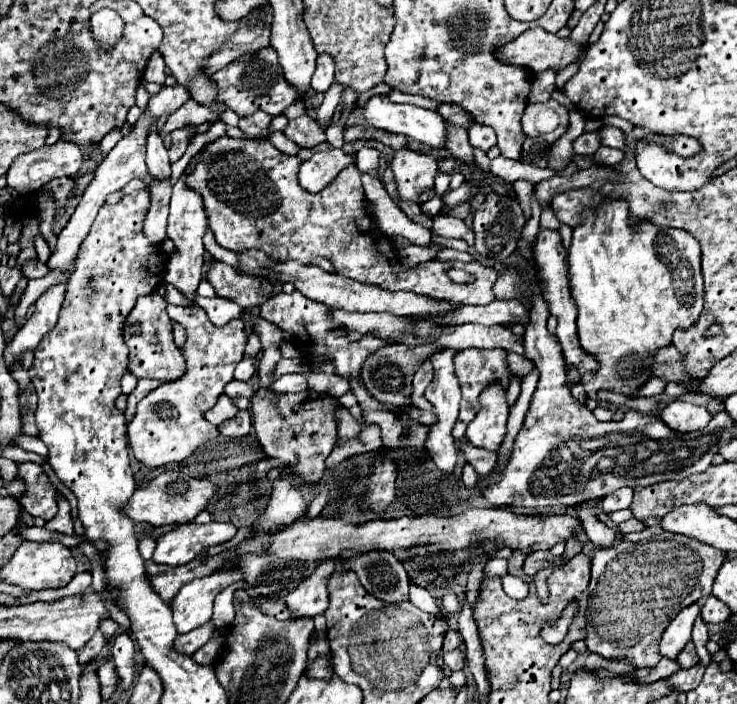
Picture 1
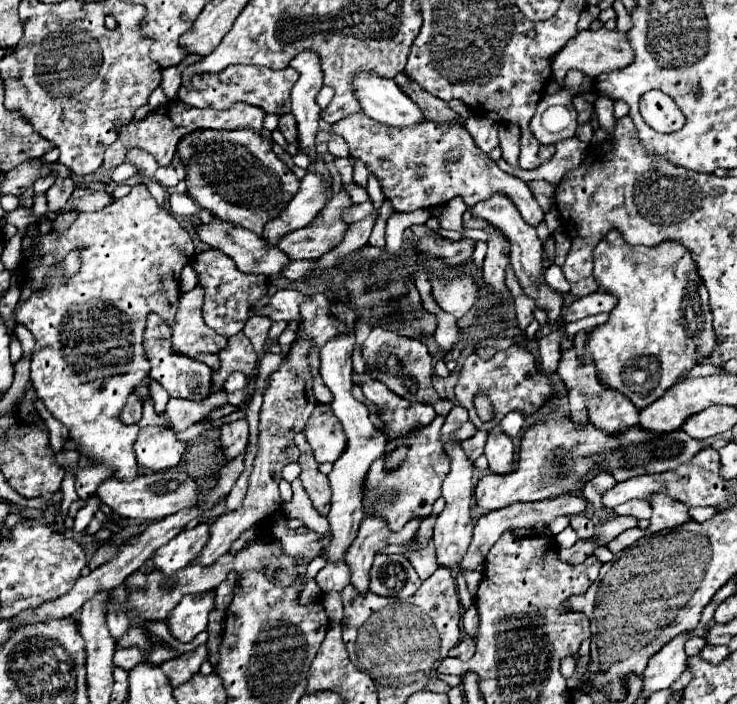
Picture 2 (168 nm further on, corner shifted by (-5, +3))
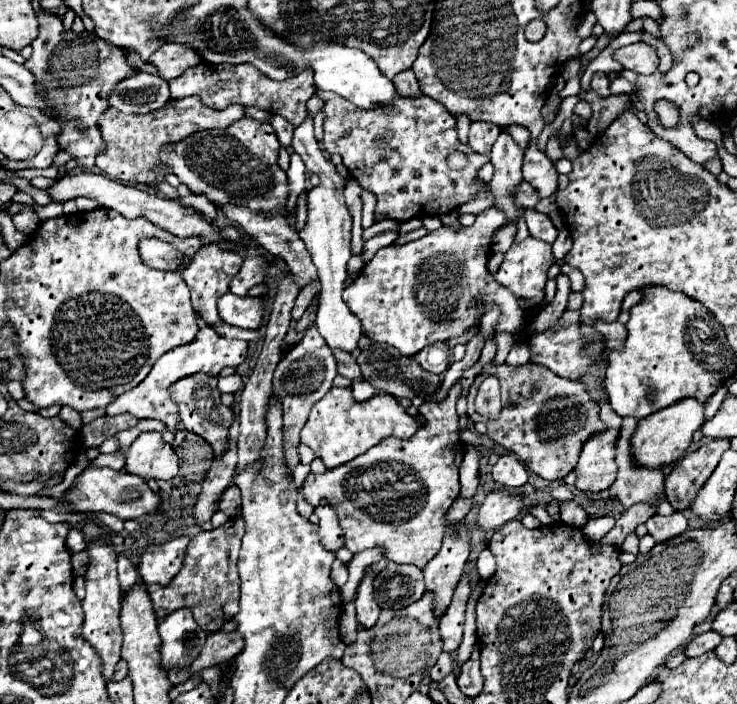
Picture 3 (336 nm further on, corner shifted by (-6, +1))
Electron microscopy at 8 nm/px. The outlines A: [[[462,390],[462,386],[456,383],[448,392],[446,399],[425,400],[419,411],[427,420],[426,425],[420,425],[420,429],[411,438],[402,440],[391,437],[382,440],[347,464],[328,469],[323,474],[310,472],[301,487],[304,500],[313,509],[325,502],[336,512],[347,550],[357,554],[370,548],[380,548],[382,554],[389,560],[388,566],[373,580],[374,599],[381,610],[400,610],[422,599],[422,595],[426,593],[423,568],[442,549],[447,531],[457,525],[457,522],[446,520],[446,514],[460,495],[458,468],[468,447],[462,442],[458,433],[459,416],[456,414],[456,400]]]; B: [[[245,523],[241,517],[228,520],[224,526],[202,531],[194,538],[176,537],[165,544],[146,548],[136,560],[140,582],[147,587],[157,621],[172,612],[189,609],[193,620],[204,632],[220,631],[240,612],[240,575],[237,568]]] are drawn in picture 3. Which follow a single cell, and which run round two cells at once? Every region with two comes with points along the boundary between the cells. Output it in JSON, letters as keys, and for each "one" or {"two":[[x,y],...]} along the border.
{"A":{"two":[[389,561],[413,564],[422,569]]},"B":{"two":[[191,538],[185,547],[181,566],[170,581],[166,585],[151,584],[146,586]]}}

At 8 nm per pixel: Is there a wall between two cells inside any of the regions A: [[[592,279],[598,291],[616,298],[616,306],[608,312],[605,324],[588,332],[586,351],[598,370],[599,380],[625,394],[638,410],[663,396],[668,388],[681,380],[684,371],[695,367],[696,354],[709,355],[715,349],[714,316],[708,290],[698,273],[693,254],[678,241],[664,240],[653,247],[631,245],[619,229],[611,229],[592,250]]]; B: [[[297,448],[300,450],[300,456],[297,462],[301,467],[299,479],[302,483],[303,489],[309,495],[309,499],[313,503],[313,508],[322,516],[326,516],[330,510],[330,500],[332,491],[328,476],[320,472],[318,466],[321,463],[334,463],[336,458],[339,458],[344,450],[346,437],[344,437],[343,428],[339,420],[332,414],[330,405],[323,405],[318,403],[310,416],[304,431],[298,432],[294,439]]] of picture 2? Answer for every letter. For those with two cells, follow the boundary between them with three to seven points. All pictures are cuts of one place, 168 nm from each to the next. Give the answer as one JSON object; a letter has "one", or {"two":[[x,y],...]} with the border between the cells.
{"A":"one","B":{"two":[[304,431],[303,433],[311,448],[314,460],[318,464]]}}

